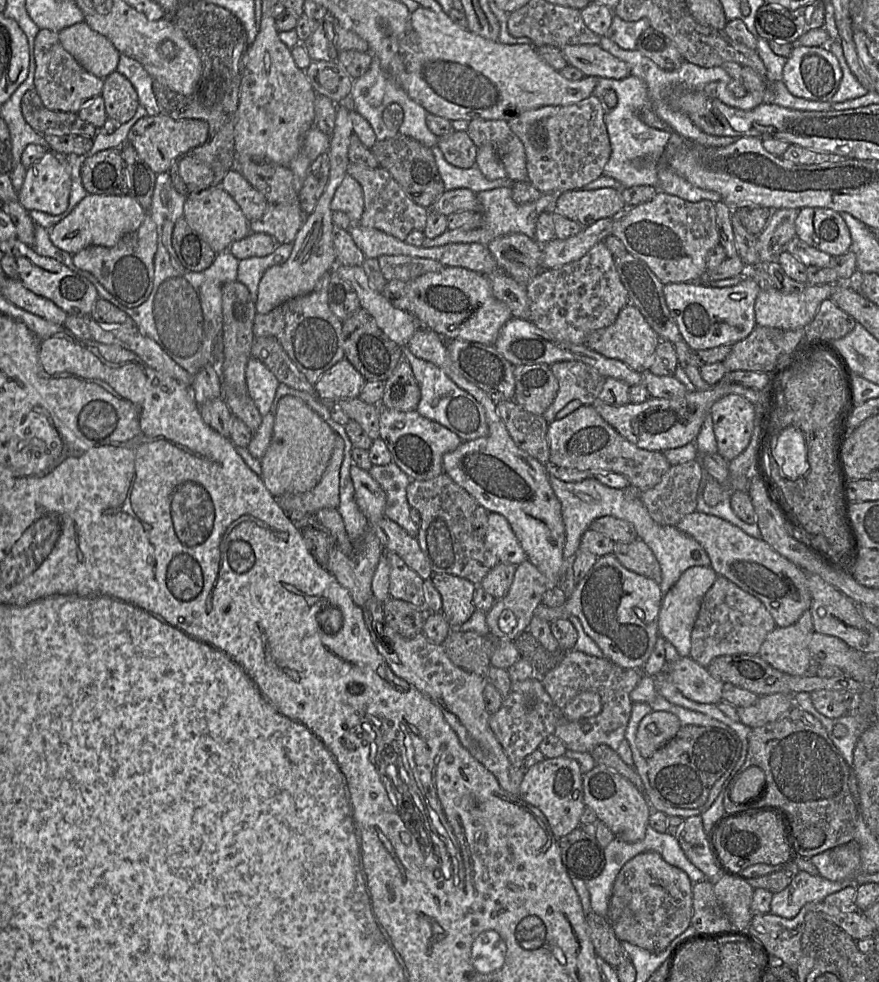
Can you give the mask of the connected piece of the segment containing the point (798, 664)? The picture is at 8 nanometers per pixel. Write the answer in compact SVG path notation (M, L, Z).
M808 610L794 624L776 626L769 632L758 655L784 673L805 675L812 663L809 643L814 632L812 616Z

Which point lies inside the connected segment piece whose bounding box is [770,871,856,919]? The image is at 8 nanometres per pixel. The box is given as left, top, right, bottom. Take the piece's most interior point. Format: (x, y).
(805, 888)

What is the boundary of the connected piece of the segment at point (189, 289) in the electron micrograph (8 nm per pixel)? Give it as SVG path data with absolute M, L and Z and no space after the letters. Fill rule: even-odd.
M169 172L157 174L156 184L152 195L152 203L148 210L148 214L156 224L158 235L157 250L154 257L153 287L148 299L137 307L126 306L119 302L99 283L93 274L75 266L72 260L72 255L53 245L49 238L49 230L44 227L39 225L35 226L35 237L32 248L37 254L56 259L74 273L90 281L95 286L100 298L124 311L132 319L133 324L143 336L147 336L154 340L176 364L194 377L205 365L216 363L218 339L222 336L222 285L226 282L238 280L248 288L252 300L256 302L258 297L258 286L265 271L272 266L286 262L291 255L293 243L279 244L275 250L267 256L250 257L242 260L238 260L233 254L226 250L217 253L214 262L207 269L200 272L190 271L181 265L172 246L173 228L176 221L183 217L185 200L186 196L179 193L174 188Z

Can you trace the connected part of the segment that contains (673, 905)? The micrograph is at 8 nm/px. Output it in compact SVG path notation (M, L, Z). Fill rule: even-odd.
M647 851L634 856L621 868L612 888L612 894L625 905L620 919L612 925L618 940L652 953L664 951L691 925L693 884L686 872L668 864L657 852Z

